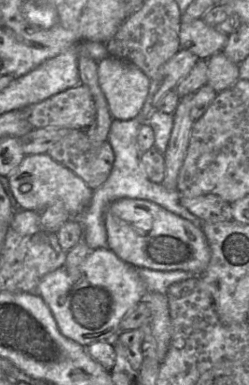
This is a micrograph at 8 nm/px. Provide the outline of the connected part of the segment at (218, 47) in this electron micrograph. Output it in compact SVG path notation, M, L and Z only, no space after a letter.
M202 18L180 24L180 48L188 50L199 59L209 59L212 55L221 52L227 39L227 34L211 28Z

